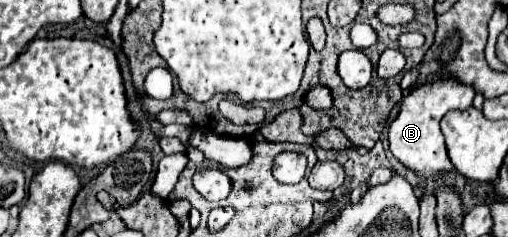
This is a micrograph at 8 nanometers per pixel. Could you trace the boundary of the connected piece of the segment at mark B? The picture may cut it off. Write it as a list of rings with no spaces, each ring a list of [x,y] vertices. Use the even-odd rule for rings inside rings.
[[[439,78],[439,80],[427,80],[409,92],[399,108],[397,118],[389,126],[389,148],[391,154],[405,164],[405,168],[413,170],[423,180],[433,180],[435,184],[441,184],[443,178],[453,170],[453,164],[447,156],[445,138],[439,128],[441,118],[451,110],[463,110],[469,108],[473,102],[475,90],[467,84],[461,84],[451,78]]]

